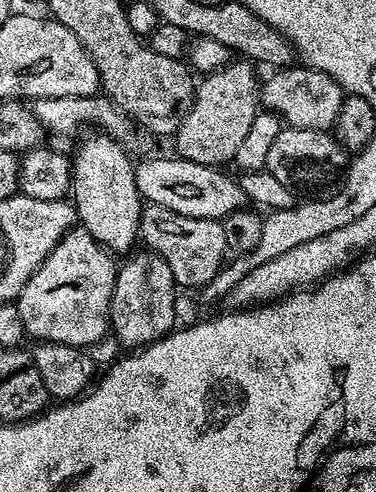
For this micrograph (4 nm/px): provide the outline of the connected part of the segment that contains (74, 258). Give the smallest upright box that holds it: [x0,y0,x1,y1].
[17,225,116,349]

